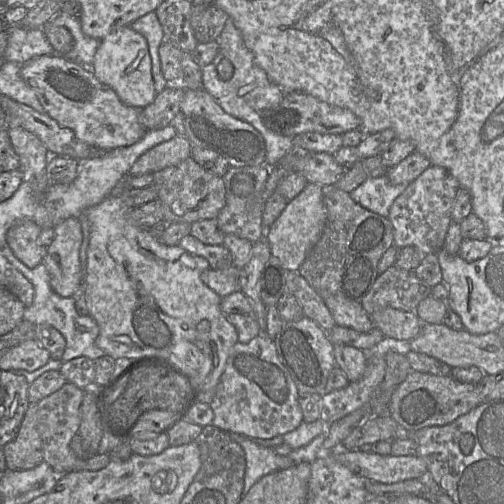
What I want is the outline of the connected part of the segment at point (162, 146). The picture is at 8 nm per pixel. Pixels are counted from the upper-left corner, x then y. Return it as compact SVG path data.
M178 136L162 142L143 153L131 167L128 175L155 173L177 165L191 157L192 146L186 136Z

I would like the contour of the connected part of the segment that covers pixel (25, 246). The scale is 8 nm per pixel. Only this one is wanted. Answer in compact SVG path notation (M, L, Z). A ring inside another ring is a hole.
M33 220L15 222L6 234L6 239L12 251L29 268L35 268L43 262L48 248L38 244L42 232Z

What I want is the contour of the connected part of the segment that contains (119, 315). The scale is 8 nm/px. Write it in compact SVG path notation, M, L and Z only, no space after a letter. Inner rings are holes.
M117 192L109 195L99 204L88 208L85 214L90 223L90 242L87 249L86 275L82 282L81 291L86 297L90 316L94 318L99 326L99 335L96 339L96 345L101 348L106 355L114 359L132 359L130 364L147 360L164 363L169 369L179 371L189 379L192 385L190 392L194 398L195 404L197 402L210 404L214 397L216 386L225 369L230 350L233 345L238 342L237 330L229 323L227 316L220 309L222 297L201 280L201 273L210 268L210 265L205 258L191 254L179 245L165 245L153 237L148 231L149 229L143 229L131 224L129 222L129 213L134 208L130 208L123 201L121 193L122 192Z

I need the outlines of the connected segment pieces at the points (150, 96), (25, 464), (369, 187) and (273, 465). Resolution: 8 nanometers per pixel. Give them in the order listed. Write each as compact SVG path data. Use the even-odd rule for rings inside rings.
M123 26L100 41L89 69L100 82L111 87L128 106L143 109L157 96L147 40L131 26Z
M29 403L17 436L2 448L9 470L29 470L44 461L37 411L38 403Z
M386 175L368 177L359 187L350 192L350 196L364 208L388 217L394 201L406 190L408 185L393 185Z
M227 432L227 434L245 453L246 469L242 497L263 476L296 464L290 457L276 454L273 447L261 446L252 439L233 432Z

